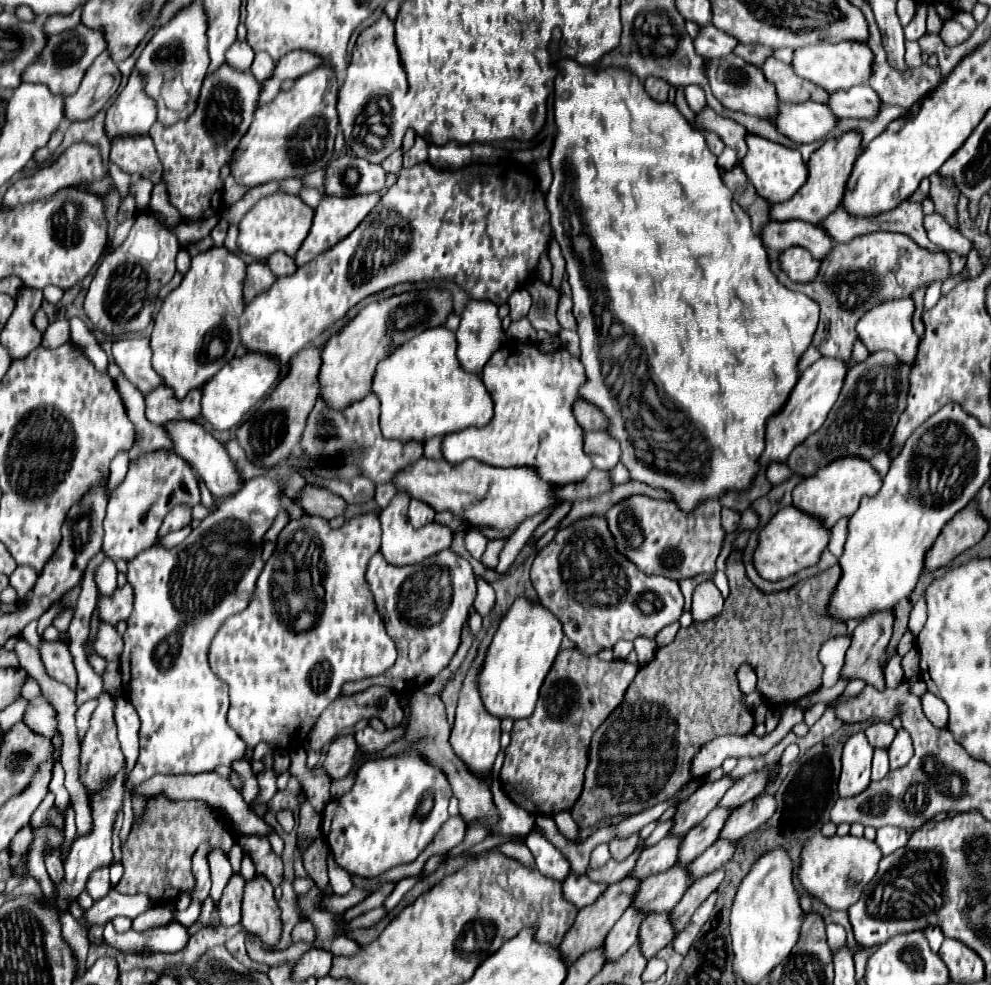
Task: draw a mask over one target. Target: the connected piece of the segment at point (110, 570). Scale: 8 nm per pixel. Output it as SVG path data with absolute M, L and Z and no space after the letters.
M107 560L103 564L99 564L97 570L95 570L95 582L97 582L99 592L109 592L111 594L111 590L115 590L115 586L117 586L117 568L115 568L115 564L107 562Z

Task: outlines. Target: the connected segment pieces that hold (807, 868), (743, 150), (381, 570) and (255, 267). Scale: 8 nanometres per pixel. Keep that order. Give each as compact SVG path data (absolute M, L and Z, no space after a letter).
M817 832L803 842L797 878L801 886L807 890L807 894L821 900L827 908L847 910L847 906L859 900L863 886L867 886L867 882L875 876L879 860L881 860L879 848L875 846L875 842L869 842L867 838L855 838L851 834L847 836L835 834L827 838L821 832Z
M707 106L701 114L697 114L695 126L701 126L701 128L705 128L705 130L715 132L715 134L723 140L725 146L729 146L729 148L733 148L733 150L737 152L737 158L739 158L739 160L747 154L747 144L745 144L747 130L745 130L743 126L739 126L737 122L715 114L709 106Z
M443 550L415 566L405 568L391 566L383 562L383 556L375 554L369 560L365 580L373 594L375 608L379 616L383 616L387 634L397 644L399 656L391 670L363 682L345 684L343 694L357 694L375 684L387 686L395 692L415 692L439 674L459 648L463 624L477 596L477 582L471 564L451 550Z
M263 262L249 264L245 280L243 280L243 300L245 300L245 304L251 302L251 298L255 298L255 294L261 294L267 286L271 286L271 282L275 282L275 276L267 274L267 266L263 266Z

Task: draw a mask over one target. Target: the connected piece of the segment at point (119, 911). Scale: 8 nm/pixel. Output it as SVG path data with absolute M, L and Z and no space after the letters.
M111 890L103 900L95 902L93 908L85 912L85 920L87 920L89 926L105 924L115 916L127 916L127 918L133 920L135 916L143 914L151 906L153 904L149 902L149 898L145 894L125 896L125 894L119 894L117 890Z

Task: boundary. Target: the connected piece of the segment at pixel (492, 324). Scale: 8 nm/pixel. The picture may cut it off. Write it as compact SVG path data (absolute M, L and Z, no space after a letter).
M471 300L461 314L457 330L457 360L471 374L481 374L491 354L505 342L505 332L491 302Z

